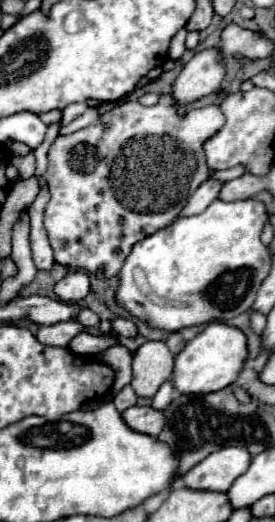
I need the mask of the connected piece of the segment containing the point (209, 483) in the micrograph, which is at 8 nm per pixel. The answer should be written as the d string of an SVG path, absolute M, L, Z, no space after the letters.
M228 446L206 456L182 476L182 482L192 490L226 492L232 482L248 470L250 460L250 452L242 450L242 446Z

